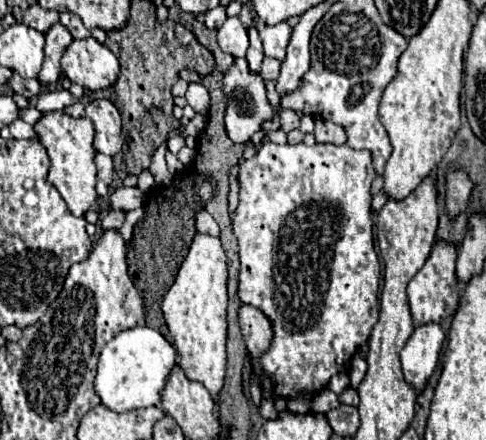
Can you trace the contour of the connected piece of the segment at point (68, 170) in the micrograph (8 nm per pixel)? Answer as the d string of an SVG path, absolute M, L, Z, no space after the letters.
M54 111L54 113L44 113L42 119L34 125L40 143L46 147L50 155L50 173L48 179L50 183L60 191L64 201L68 203L68 209L76 217L84 217L86 211L90 210L96 201L96 181L97 168L94 165L94 127L92 123L82 117L82 119L72 119L64 111Z

